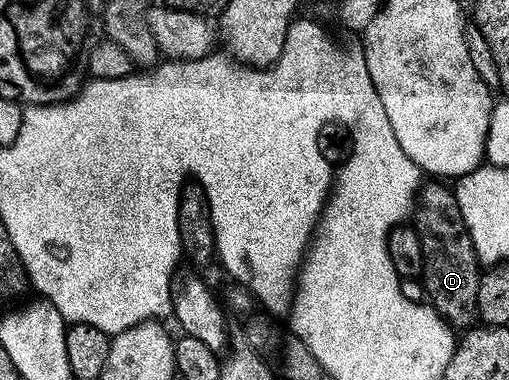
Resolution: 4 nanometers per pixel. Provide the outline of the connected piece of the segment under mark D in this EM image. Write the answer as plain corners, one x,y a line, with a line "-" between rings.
444,181
428,182
416,192
414,210
410,215
422,245
422,282
424,291
428,294
426,299
444,318
445,323
456,329
466,329
478,319
476,302
482,264
476,257
472,239
464,229
462,209
456,200
455,190

